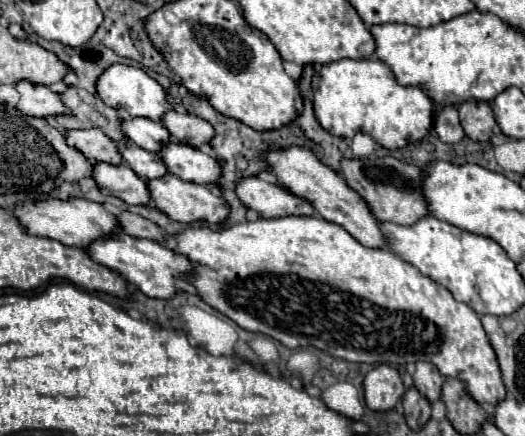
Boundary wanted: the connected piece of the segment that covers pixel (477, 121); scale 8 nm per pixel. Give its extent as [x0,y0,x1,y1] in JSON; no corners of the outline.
[459,101,495,141]

